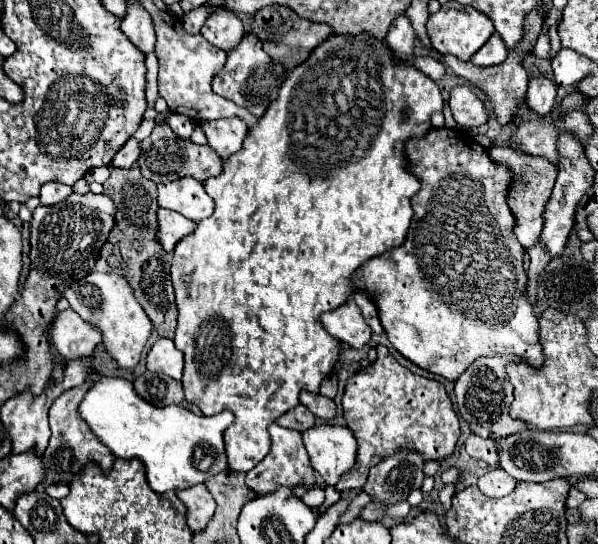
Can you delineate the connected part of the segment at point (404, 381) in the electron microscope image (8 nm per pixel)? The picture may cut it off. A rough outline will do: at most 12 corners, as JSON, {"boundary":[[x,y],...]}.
{"boundary":[[382,344],[348,378],[342,408],[358,460],[334,486],[362,488],[398,448],[452,454],[458,416],[444,384]]}

